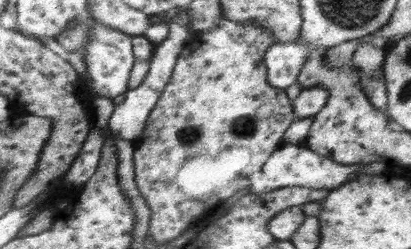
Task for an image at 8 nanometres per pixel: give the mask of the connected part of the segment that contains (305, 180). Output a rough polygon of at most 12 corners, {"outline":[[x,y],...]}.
{"outline":[[282,144],[256,172],[252,195],[289,186],[335,190],[384,162],[344,165]]}

